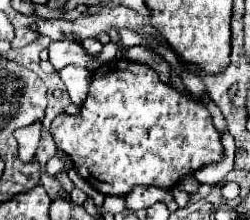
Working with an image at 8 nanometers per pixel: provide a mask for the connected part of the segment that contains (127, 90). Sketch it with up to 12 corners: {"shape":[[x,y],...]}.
{"shape":[[149,65],[93,73],[51,135],[103,195],[173,189],[225,157]]}

